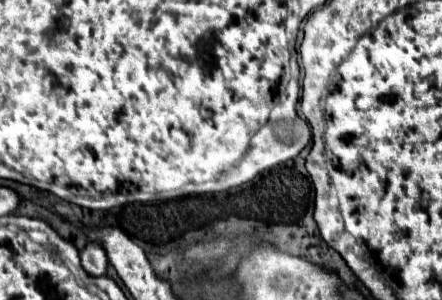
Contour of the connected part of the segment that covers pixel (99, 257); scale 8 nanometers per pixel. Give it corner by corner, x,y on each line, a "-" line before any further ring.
88,243
84,247
84,251
80,253
80,259
82,259
82,267
88,275
92,277
102,277
106,275
106,267
108,267
108,261
106,261
106,253
102,249
102,245
98,243

